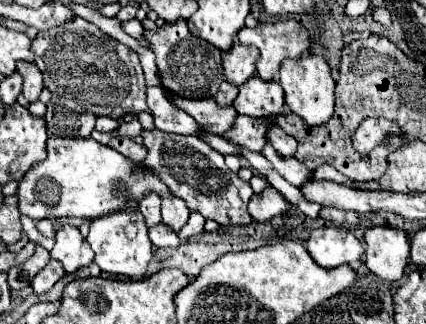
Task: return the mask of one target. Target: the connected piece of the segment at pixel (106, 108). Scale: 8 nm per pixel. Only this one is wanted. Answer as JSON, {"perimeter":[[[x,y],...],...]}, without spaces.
{"perimeter":[[[76,17],[62,27],[40,31],[32,41],[32,51],[44,75],[44,85],[60,97],[74,99],[90,113],[120,119],[124,115],[148,111],[146,83],[138,53],[102,33],[96,25]]]}

